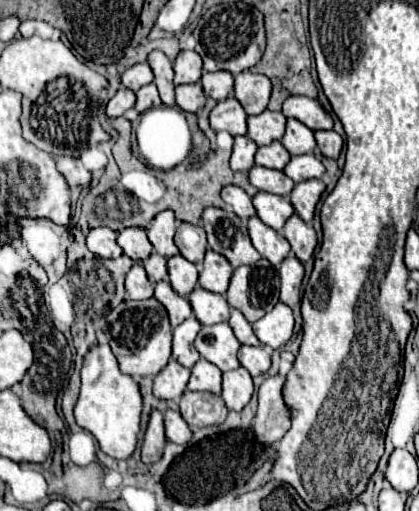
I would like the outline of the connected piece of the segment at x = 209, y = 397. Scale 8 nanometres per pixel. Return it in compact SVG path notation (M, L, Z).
M185 390L181 396L181 416L189 426L213 426L227 418L227 406L219 394Z

